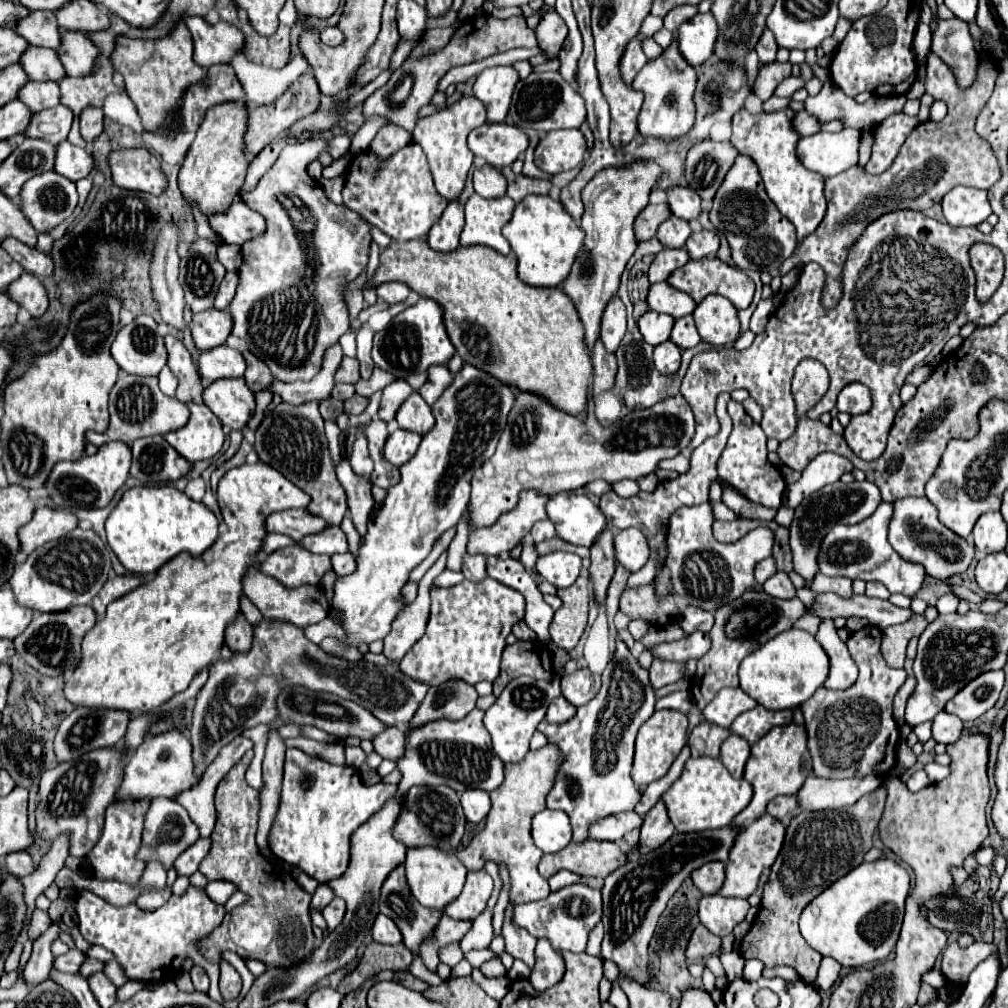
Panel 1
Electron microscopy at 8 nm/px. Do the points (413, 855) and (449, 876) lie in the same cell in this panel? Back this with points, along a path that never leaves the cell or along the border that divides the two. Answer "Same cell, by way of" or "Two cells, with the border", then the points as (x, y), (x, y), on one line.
Same cell, by way of (445, 865)

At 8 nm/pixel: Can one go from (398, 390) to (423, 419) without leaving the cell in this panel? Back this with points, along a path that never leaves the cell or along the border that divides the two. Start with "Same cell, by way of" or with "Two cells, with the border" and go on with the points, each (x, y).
Two cells, with the border (396, 419), (396, 414), (399, 410), (399, 407), (401, 407), (401, 405), (414, 392)

